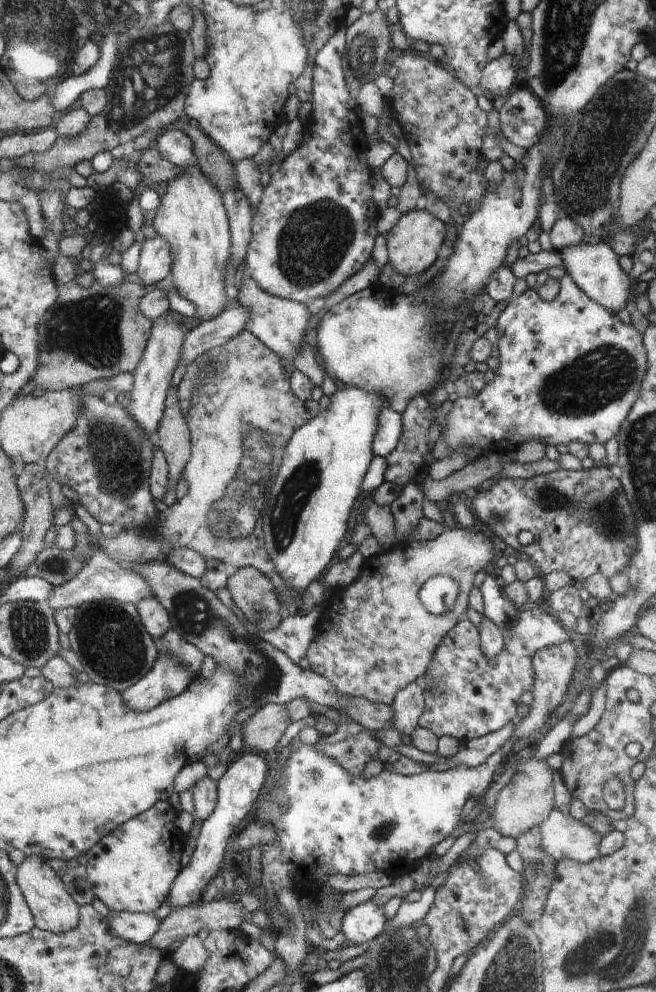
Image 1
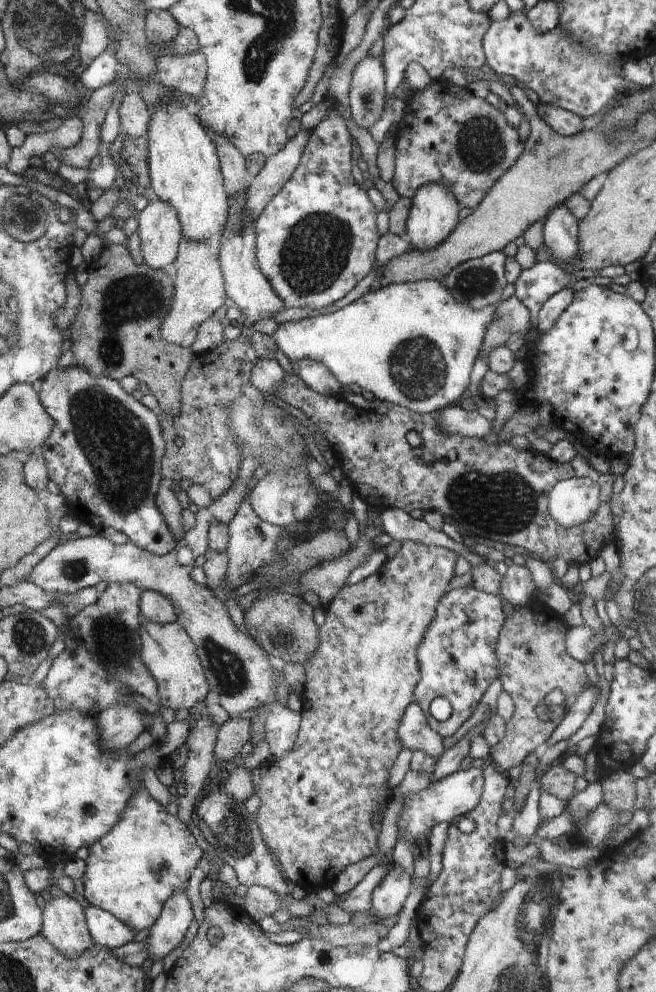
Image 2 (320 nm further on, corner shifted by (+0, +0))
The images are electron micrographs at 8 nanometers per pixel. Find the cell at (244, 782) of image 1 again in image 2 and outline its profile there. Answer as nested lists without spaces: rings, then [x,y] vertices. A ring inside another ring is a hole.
[[[174,893],[164,904],[161,917],[149,930],[147,936],[148,958],[163,960],[167,954],[179,946],[184,934],[194,920],[193,908],[186,893]]]

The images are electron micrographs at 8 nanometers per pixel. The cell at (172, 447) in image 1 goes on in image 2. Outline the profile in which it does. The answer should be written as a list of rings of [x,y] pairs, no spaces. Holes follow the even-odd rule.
[[[112,243],[104,247],[98,260],[88,264],[87,272],[88,281],[83,287],[80,286],[80,314],[68,329],[68,354],[74,358],[74,365],[84,367],[91,375],[107,376],[117,381],[124,376],[135,376],[152,388],[153,395],[166,414],[178,416],[181,413],[181,385],[188,376],[196,354],[191,347],[183,348],[162,338],[162,325],[173,304],[173,279],[163,269],[134,262],[130,246]]]

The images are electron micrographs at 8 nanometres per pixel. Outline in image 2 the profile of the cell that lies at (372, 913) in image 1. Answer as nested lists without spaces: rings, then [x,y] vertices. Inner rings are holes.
[[[390,863],[390,866],[392,868],[384,875],[384,878],[381,878],[372,893],[372,904],[378,919],[398,915],[412,886],[410,876],[404,872],[402,867],[393,863]]]

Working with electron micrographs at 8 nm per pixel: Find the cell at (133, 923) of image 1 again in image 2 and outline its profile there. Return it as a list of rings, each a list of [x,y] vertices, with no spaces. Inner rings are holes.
[[[88,905],[84,910],[94,944],[99,944],[113,951],[134,939],[137,932],[134,932],[119,918],[112,916],[110,912],[92,905]]]

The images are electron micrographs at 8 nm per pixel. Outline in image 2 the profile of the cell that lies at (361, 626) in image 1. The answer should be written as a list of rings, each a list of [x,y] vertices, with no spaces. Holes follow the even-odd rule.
[[[402,541],[398,552],[376,572],[356,584],[345,584],[326,607],[326,619],[320,627],[320,648],[303,664],[306,680],[296,744],[292,751],[276,759],[277,765],[264,763],[258,768],[262,776],[255,792],[261,800],[255,821],[294,886],[299,884],[300,872],[308,884],[307,892],[330,887],[330,878],[340,874],[348,864],[378,852],[383,813],[392,798],[393,788],[387,787],[389,772],[404,748],[397,728],[408,704],[412,704],[412,692],[420,674],[417,648],[441,598],[450,590],[449,580],[455,575],[458,560],[456,551]]]

